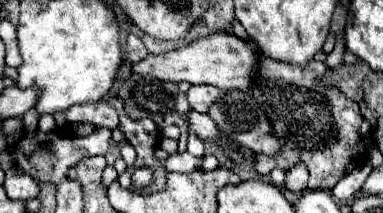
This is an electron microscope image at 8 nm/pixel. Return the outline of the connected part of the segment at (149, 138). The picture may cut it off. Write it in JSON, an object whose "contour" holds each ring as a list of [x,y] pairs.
{"contour":[[[113,97],[109,99],[109,103],[117,109],[119,113],[119,119],[121,119],[121,133],[129,139],[129,143],[135,147],[137,151],[137,161],[133,167],[127,167],[123,175],[119,175],[119,183],[125,187],[125,189],[137,189],[133,187],[131,183],[131,175],[135,169],[139,167],[147,167],[153,171],[153,183],[149,187],[143,187],[139,189],[141,195],[151,195],[151,193],[157,193],[161,191],[161,187],[165,187],[165,175],[167,171],[161,167],[161,161],[153,157],[153,151],[157,149],[159,145],[159,133],[157,133],[157,125],[145,117],[145,119],[131,119],[127,113],[125,113],[125,105],[121,103],[119,97]]]}

